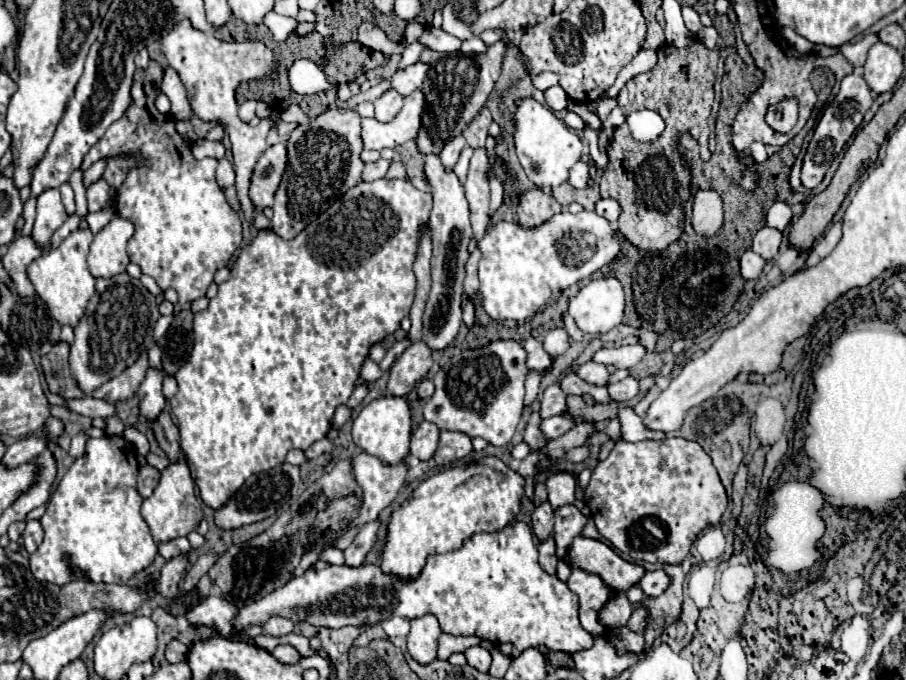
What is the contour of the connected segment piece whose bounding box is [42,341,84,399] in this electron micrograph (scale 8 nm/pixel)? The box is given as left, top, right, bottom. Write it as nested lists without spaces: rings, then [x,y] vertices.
[[[60,341],[52,347],[48,355],[42,357],[42,369],[48,381],[48,387],[52,393],[64,397],[64,399],[78,399],[84,397],[84,393],[78,389],[74,379],[68,371],[68,349],[70,345]]]

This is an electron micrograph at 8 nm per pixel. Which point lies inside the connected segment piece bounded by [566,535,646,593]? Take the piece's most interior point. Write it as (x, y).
(592, 555)

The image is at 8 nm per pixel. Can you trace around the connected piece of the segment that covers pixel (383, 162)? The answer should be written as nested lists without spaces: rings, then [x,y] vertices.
[[[378,159],[376,163],[368,163],[362,171],[362,181],[376,181],[376,179],[384,177],[388,167],[390,167],[390,160],[386,159]]]

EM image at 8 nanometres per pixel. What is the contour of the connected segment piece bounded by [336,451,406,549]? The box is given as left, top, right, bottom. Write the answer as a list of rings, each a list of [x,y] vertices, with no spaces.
[[[360,451],[360,453],[354,453],[354,455],[352,455],[352,475],[354,475],[356,483],[358,483],[358,485],[362,487],[362,491],[364,491],[364,507],[362,507],[360,517],[354,521],[354,527],[352,527],[342,539],[338,539],[338,543],[336,543],[338,549],[346,549],[346,547],[350,545],[350,541],[354,539],[354,535],[360,531],[360,527],[362,527],[364,523],[376,519],[378,513],[380,513],[384,507],[388,507],[388,505],[396,499],[396,495],[398,495],[398,491],[400,491],[400,487],[402,487],[402,483],[404,483],[404,477],[406,477],[406,463],[386,465],[386,463],[382,463],[380,459],[376,459],[376,457],[372,457],[372,455]]]

